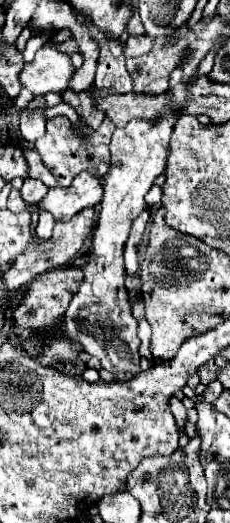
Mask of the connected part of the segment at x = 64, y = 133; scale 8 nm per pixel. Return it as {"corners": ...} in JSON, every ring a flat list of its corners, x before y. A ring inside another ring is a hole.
{"corners":[[54,116,54,118,48,120,46,134,40,140,36,140,34,148,38,150,42,160,50,166,50,170,58,178,58,182,62,186,70,186,74,176,80,174,82,170,88,170,90,174,96,174,96,176,104,176,108,172,108,168,110,168,108,144,110,144,112,130,114,130,114,124,110,124,110,120,104,120,98,130,90,132,86,138,78,138,72,132,70,120,66,116]]}

